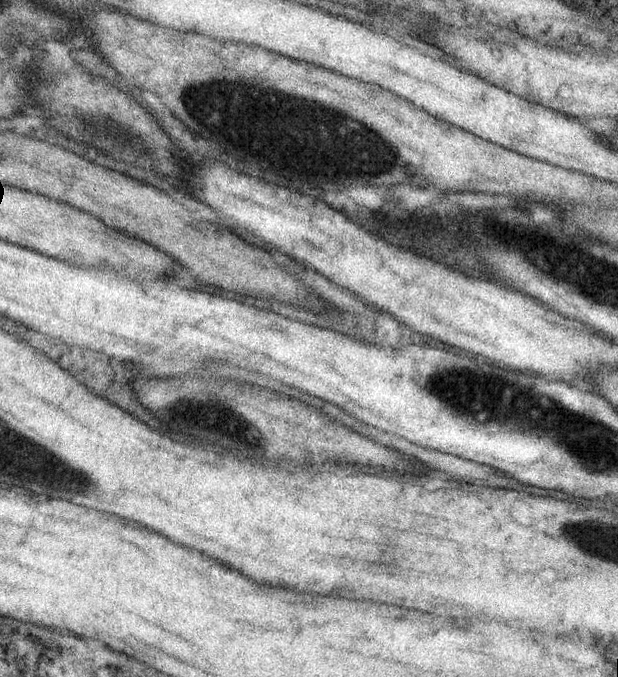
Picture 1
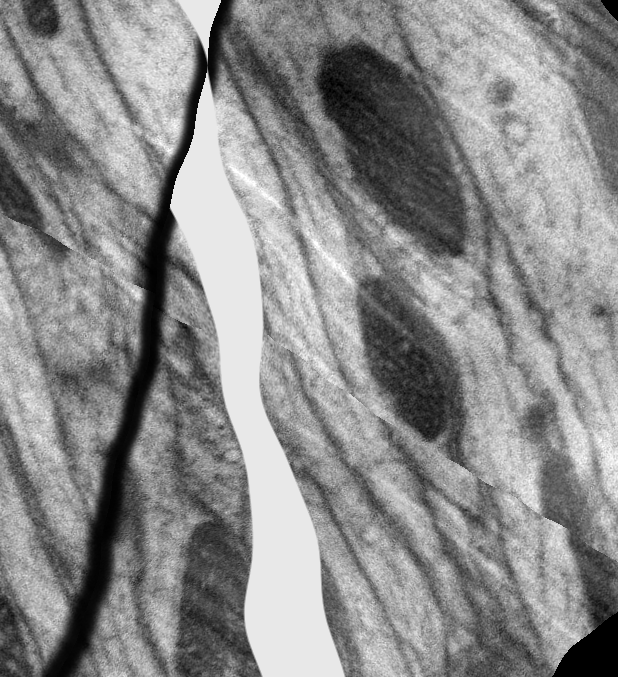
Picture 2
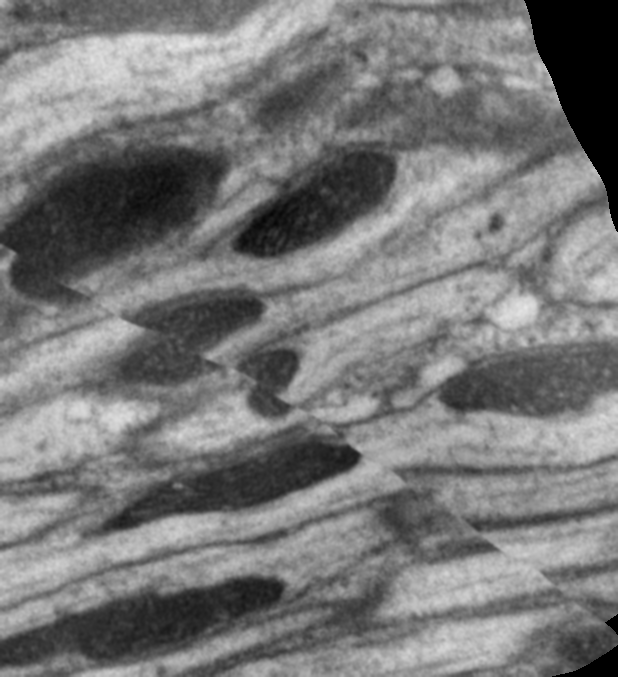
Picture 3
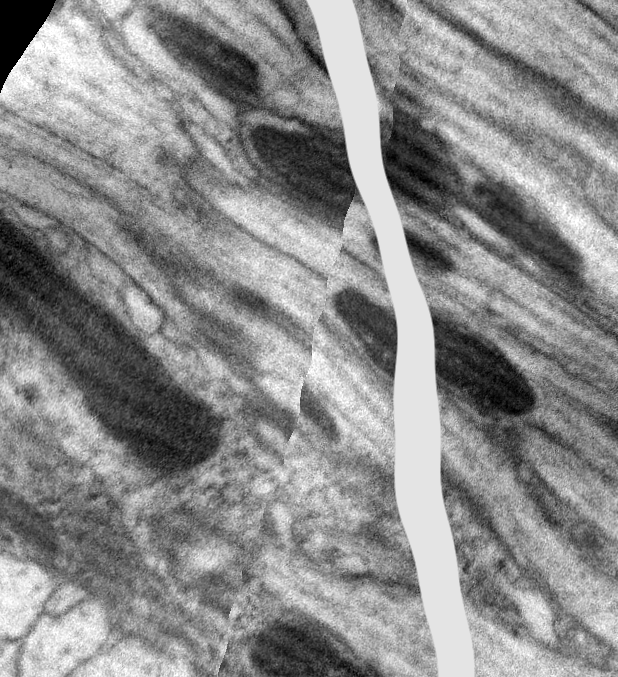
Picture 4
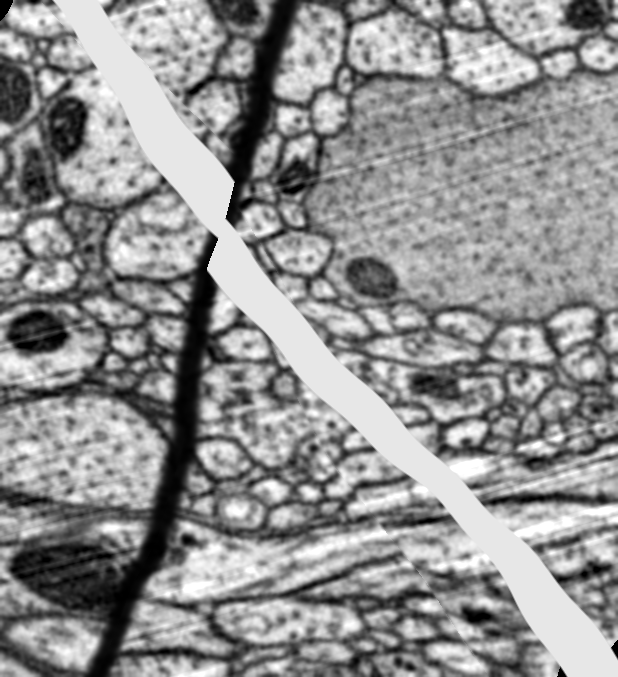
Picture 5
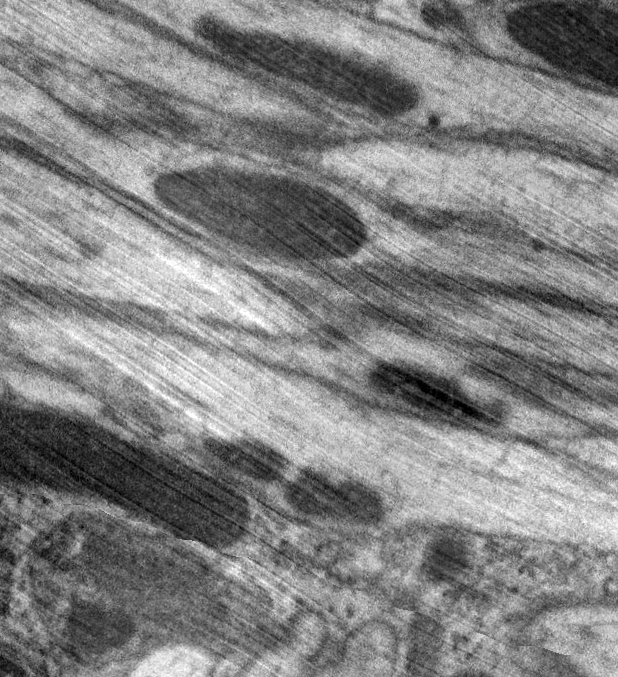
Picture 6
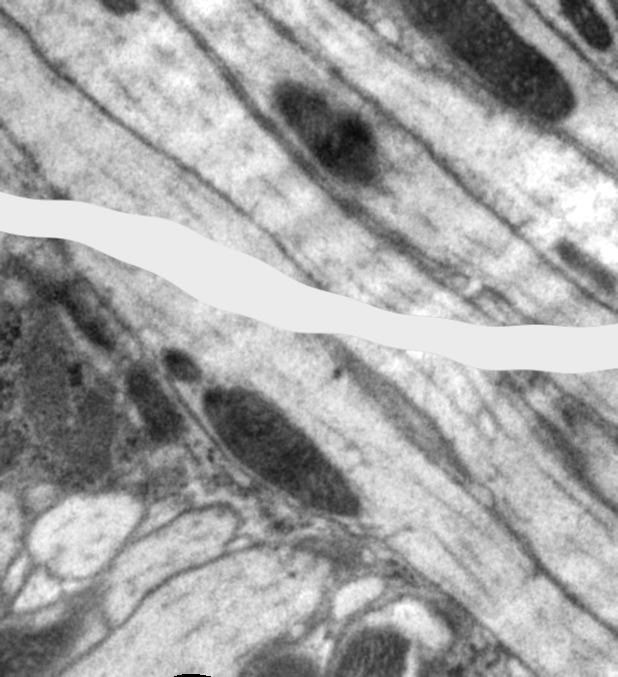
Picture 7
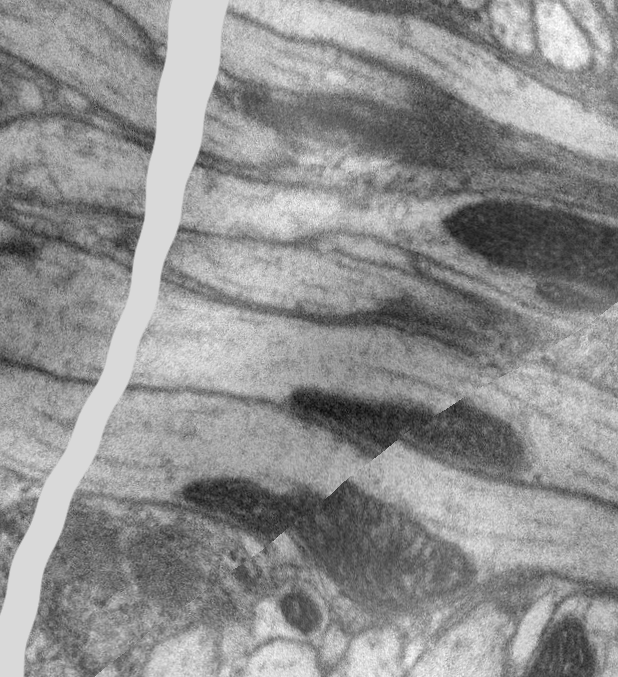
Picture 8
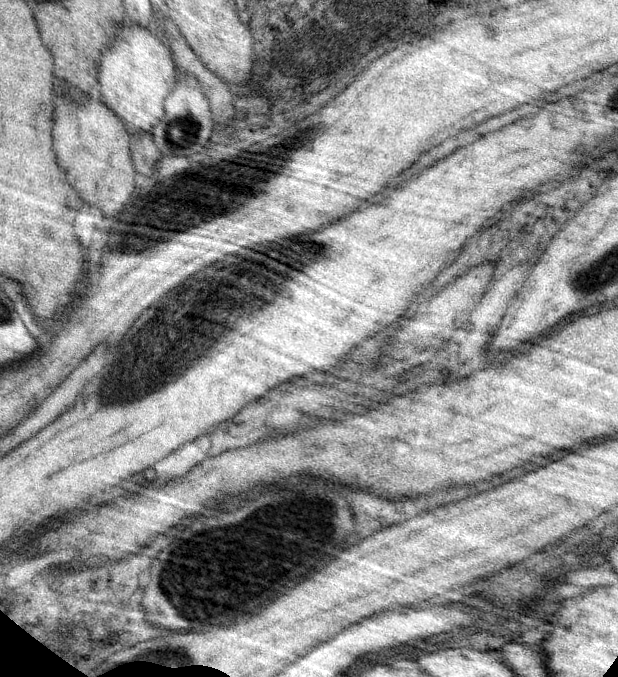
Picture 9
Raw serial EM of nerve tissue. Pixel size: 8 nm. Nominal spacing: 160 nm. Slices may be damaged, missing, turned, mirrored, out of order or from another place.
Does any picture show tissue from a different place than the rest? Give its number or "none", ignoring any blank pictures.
5

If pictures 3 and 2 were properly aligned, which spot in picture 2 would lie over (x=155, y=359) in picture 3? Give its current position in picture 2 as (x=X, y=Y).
(x=264, y=162)

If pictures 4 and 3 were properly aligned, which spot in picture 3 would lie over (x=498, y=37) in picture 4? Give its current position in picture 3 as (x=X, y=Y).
(x=401, y=559)

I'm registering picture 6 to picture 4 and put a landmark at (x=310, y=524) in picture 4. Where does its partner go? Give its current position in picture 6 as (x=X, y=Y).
(x=381, y=587)

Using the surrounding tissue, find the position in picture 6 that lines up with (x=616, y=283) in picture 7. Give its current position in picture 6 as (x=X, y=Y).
(x=569, y=229)

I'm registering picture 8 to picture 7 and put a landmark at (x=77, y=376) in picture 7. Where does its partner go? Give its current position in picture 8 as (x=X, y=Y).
(x=149, y=567)

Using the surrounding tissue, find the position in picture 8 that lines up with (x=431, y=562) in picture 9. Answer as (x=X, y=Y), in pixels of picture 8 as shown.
(x=463, y=121)

